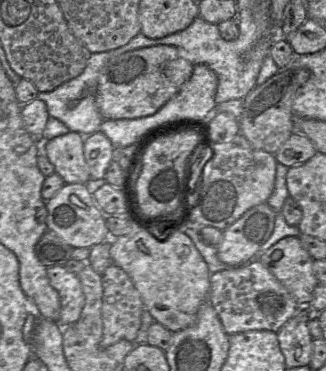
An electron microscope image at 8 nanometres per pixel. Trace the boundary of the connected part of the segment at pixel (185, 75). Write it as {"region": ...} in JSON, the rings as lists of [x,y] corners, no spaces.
{"region":[[[156,45],[111,57],[102,68],[96,92],[96,104],[104,120],[135,119],[151,116],[174,97],[192,75],[194,65],[178,54],[174,46]]]}

